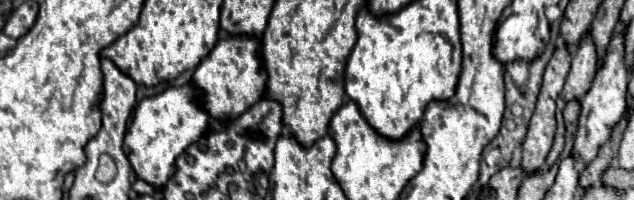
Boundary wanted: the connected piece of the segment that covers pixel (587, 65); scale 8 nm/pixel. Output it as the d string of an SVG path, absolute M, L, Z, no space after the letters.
M586 32L578 44L578 54L572 58L572 68L566 76L566 84L564 84L562 94L560 94L566 102L570 102L574 98L582 98L588 92L592 78L594 78L594 72L598 68L596 60L598 60L596 46L592 42L590 32Z

